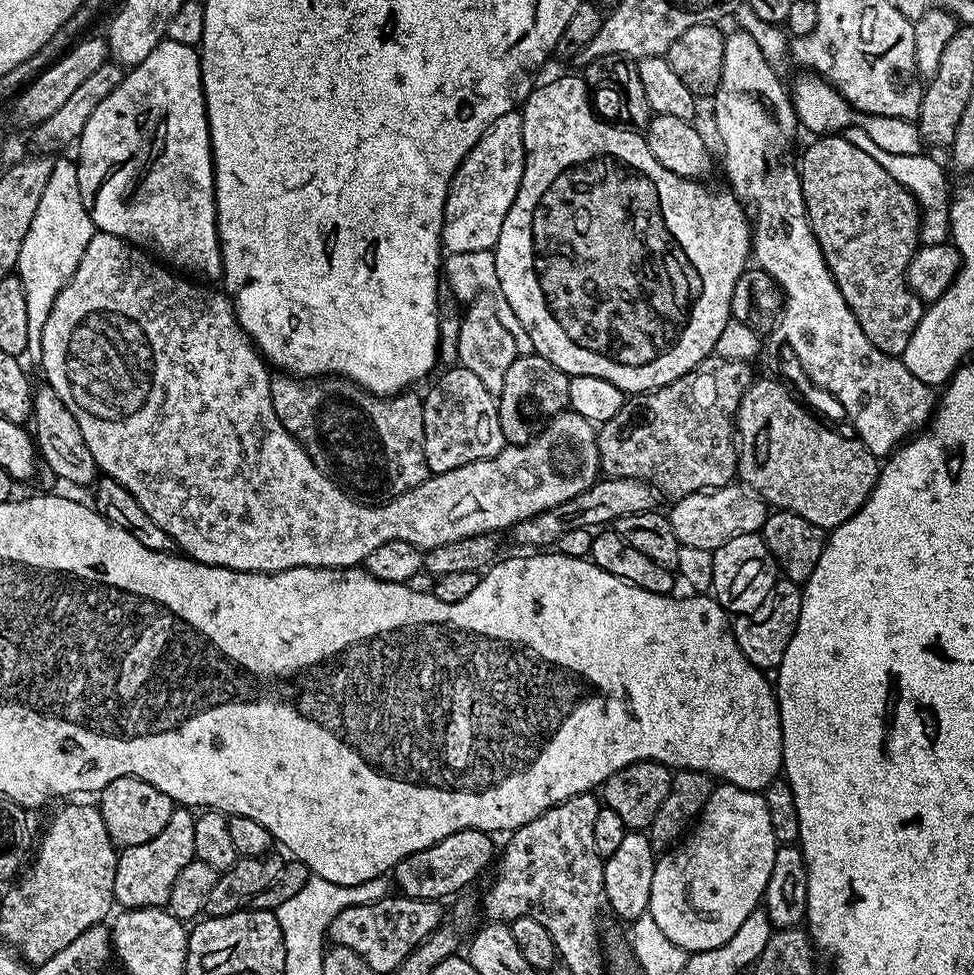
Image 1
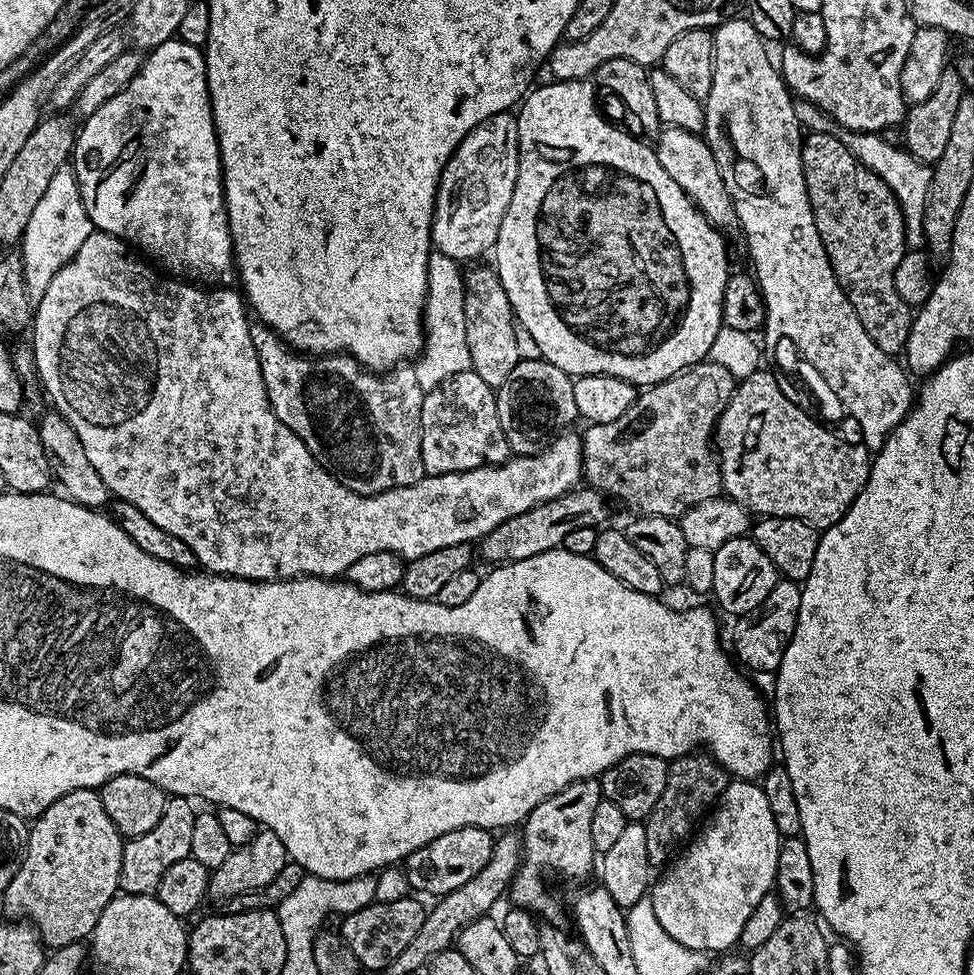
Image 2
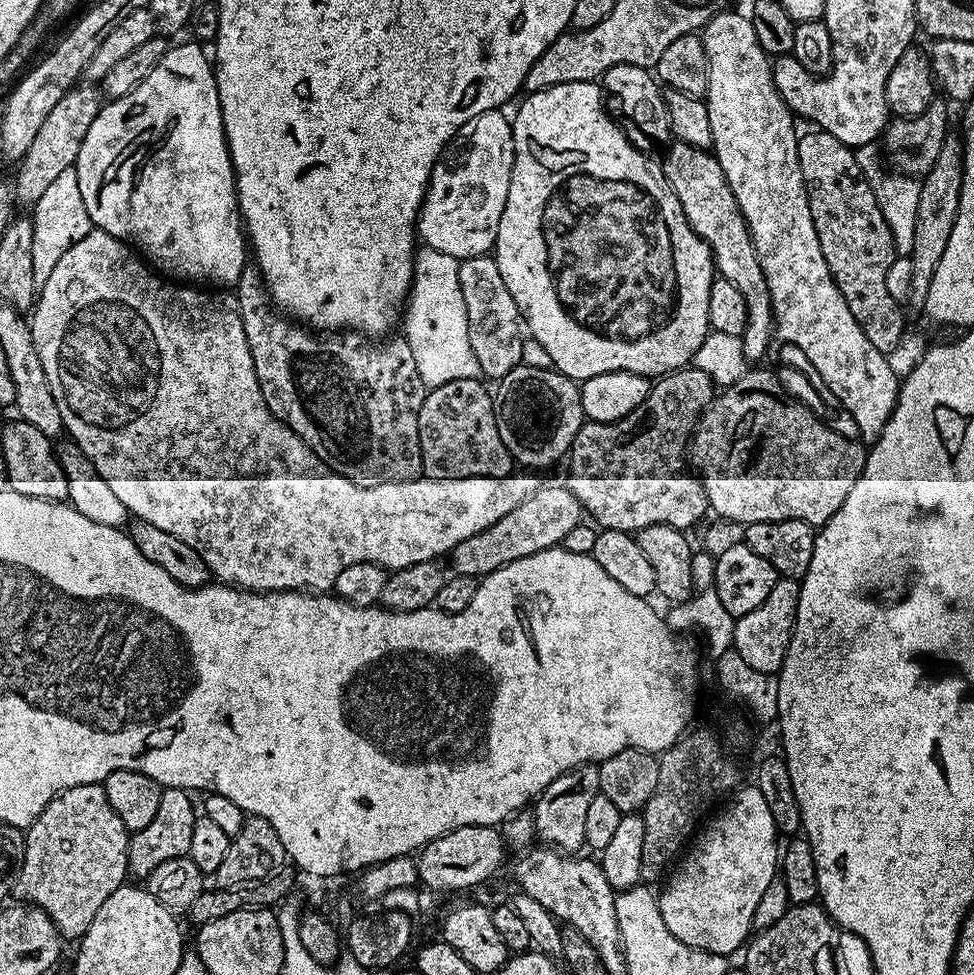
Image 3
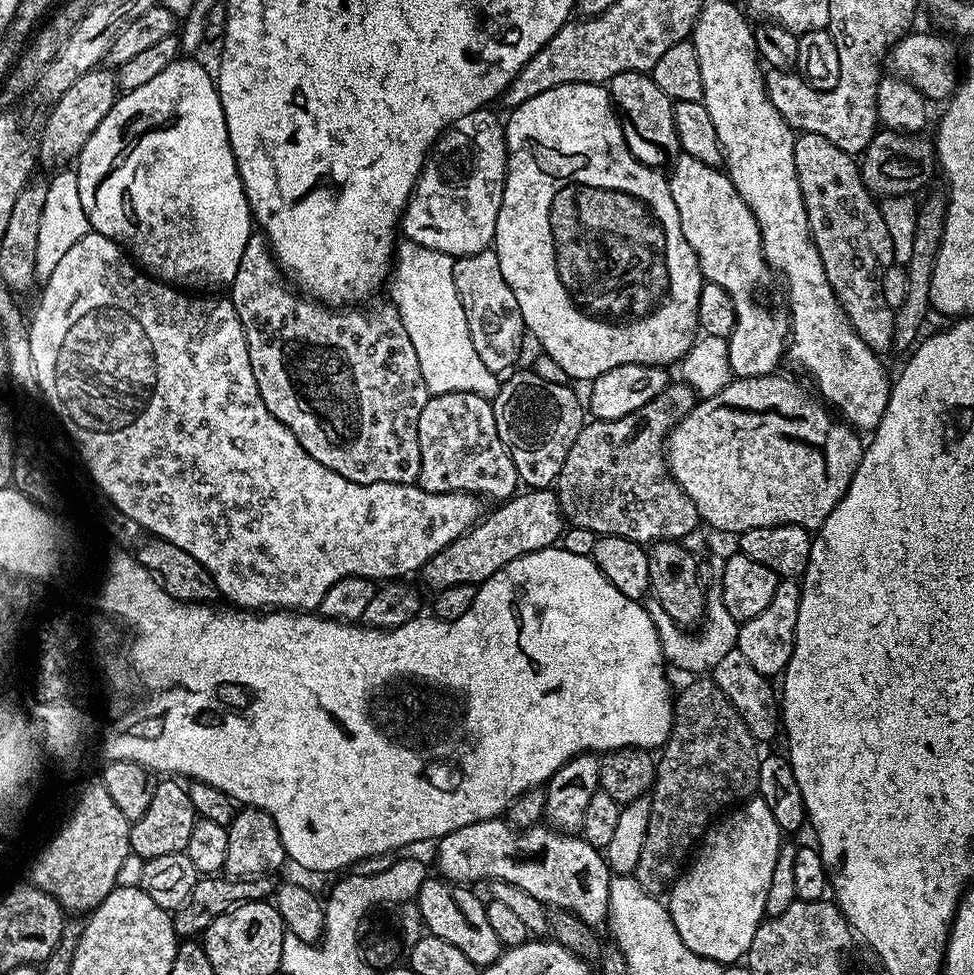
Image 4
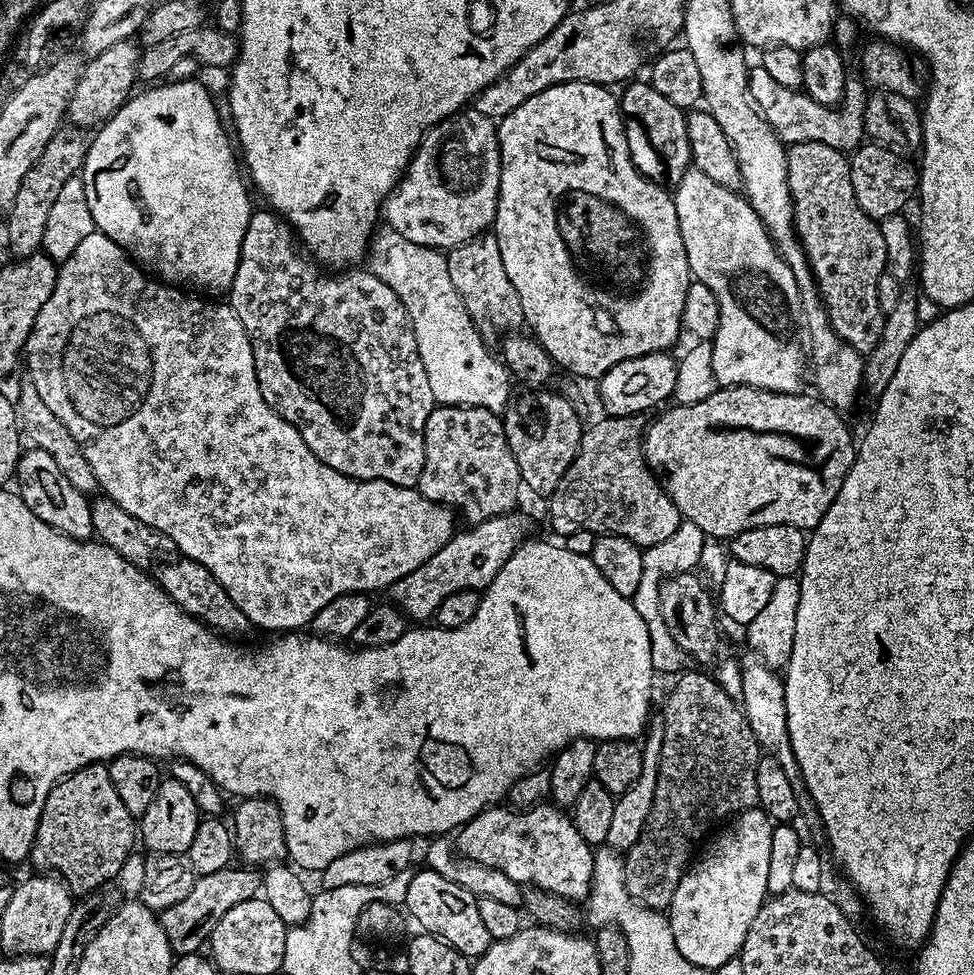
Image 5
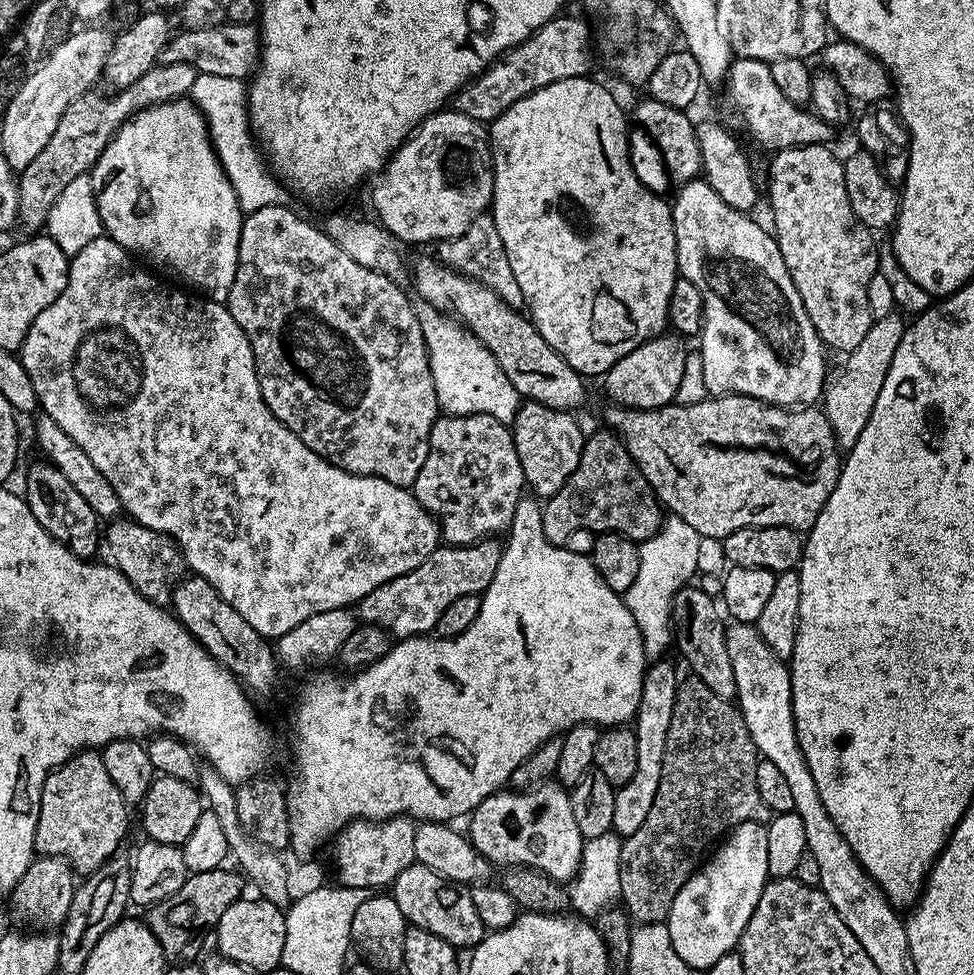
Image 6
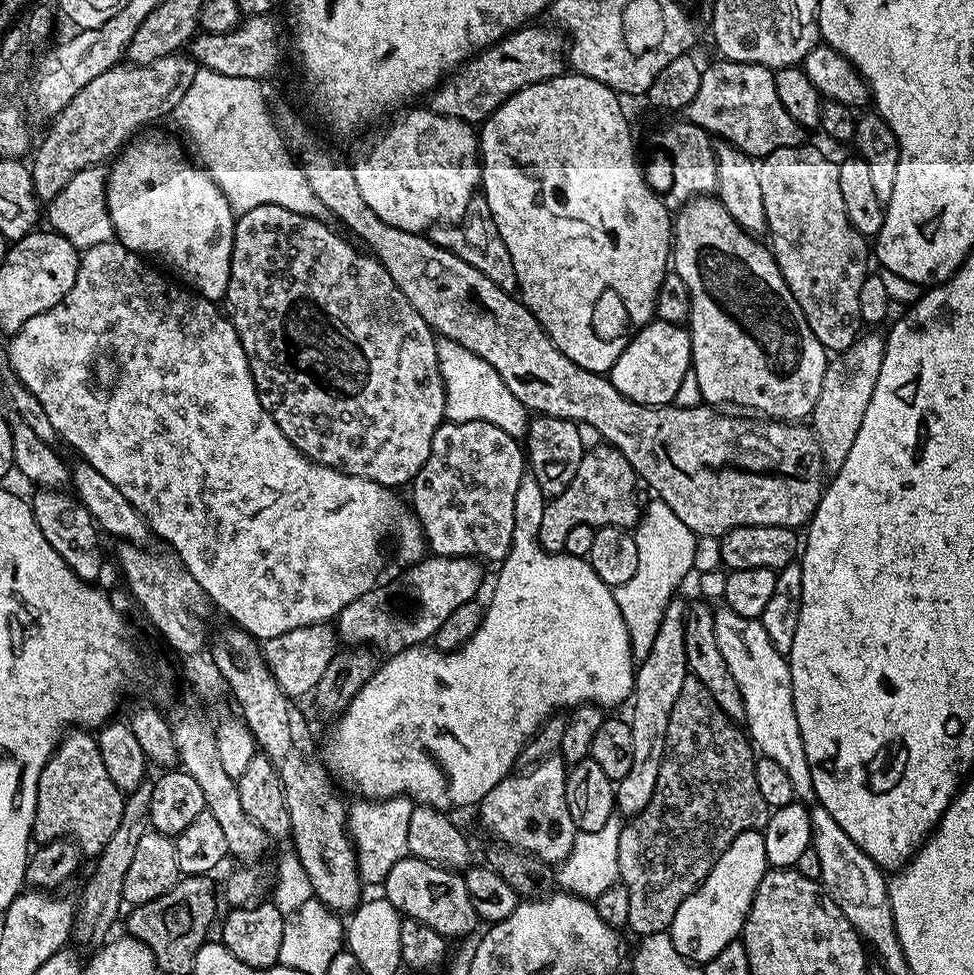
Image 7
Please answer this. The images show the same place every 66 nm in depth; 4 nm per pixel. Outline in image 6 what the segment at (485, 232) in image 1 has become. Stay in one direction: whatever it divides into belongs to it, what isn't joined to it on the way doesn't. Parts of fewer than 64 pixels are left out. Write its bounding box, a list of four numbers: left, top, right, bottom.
[372,110,492,245]

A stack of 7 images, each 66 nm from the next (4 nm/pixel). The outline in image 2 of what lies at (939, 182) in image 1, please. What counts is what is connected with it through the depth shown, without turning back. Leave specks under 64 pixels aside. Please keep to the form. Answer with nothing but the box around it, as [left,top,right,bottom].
[839,130,932,246]

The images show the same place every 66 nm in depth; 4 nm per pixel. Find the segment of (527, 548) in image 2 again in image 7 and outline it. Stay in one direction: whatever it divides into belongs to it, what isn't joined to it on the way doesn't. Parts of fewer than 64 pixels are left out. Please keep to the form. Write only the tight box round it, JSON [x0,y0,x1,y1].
[334,555,484,657]

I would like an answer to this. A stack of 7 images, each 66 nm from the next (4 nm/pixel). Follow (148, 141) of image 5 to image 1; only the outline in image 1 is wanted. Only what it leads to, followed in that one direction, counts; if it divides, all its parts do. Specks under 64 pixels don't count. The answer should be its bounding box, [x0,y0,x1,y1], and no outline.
[78,38,224,281]

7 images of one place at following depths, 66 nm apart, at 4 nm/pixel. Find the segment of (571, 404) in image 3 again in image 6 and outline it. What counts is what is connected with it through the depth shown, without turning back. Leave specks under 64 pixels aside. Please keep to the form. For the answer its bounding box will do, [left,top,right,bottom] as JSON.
[510,400,586,498]

